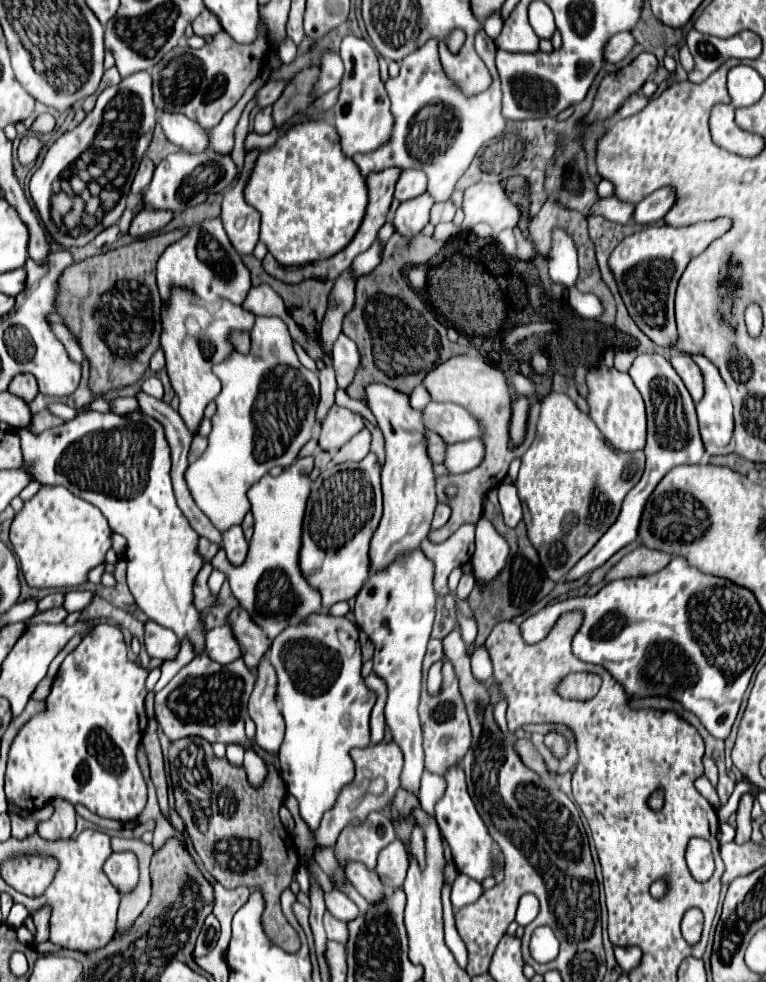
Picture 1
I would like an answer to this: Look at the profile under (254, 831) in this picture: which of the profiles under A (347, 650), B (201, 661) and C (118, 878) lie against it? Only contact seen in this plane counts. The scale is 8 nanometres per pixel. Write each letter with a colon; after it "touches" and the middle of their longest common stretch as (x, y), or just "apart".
A: touches (284, 783)
B: touches (193, 736)
C: apart

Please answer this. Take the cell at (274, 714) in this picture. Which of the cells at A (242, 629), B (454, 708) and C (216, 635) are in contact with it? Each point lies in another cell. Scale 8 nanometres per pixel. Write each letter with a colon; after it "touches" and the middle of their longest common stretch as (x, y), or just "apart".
A: touches (259, 662)
B: apart
C: apart

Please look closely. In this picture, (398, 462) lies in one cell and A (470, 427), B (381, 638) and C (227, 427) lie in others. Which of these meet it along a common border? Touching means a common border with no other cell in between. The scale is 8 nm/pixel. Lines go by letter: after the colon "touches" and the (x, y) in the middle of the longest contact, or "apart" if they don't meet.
A: touches (423, 422)
B: touches (394, 560)
C: apart

